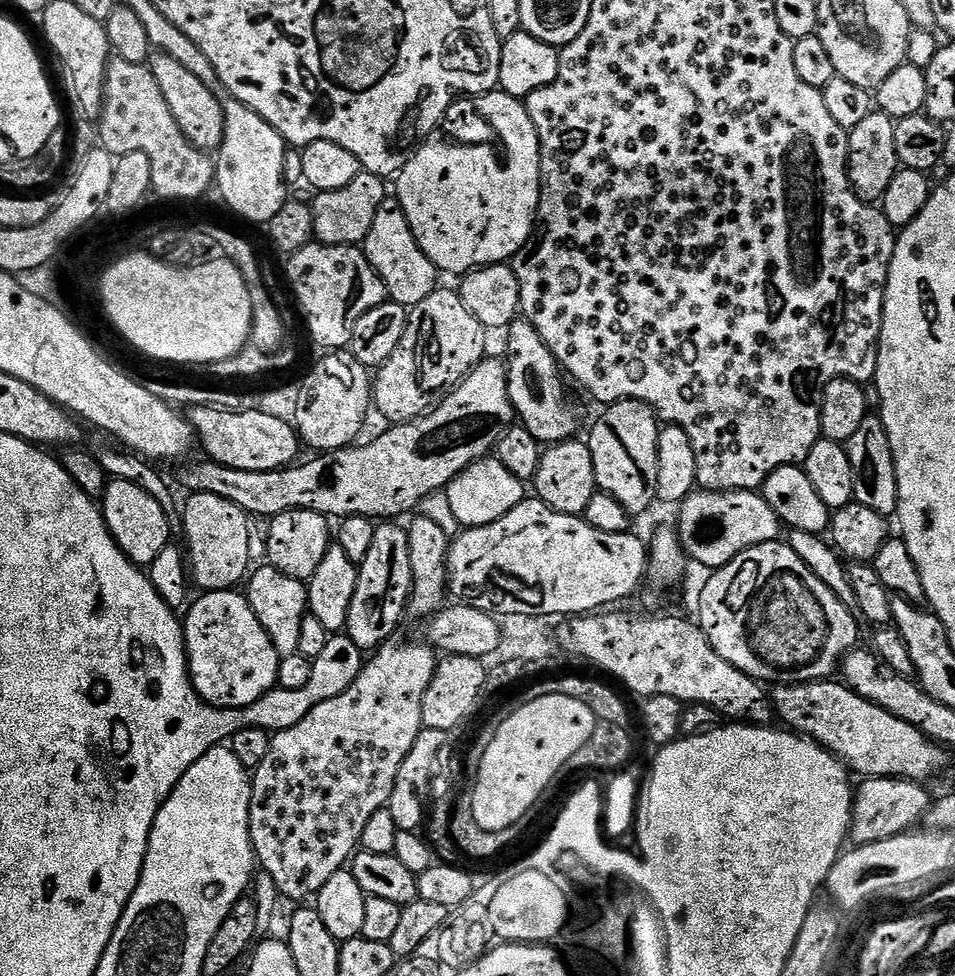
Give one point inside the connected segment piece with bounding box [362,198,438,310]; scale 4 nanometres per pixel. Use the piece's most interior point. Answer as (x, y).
(409, 276)

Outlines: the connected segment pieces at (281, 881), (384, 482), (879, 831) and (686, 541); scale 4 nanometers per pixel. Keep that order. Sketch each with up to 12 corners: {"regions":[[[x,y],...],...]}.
{"regions":[[[399,638],[272,736],[250,838],[281,897],[360,848],[437,653]],[[485,358],[368,446],[273,472],[203,462],[189,493],[249,517],[400,518],[516,420]],[[868,778],[852,797],[850,840],[901,835],[925,819],[923,783]],[[661,427],[656,499],[680,504],[689,561],[726,566],[781,539],[759,491],[692,492],[686,430]]]}

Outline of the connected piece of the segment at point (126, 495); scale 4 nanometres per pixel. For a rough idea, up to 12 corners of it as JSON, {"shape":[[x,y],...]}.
{"shape":[[109,479],[102,511],[136,564],[169,547],[172,528],[142,486]]}

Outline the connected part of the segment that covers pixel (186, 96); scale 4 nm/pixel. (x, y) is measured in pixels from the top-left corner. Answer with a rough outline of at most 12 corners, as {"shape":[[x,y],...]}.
{"shape":[[159,50],[148,69],[178,122],[203,152],[224,137],[220,97]]}

